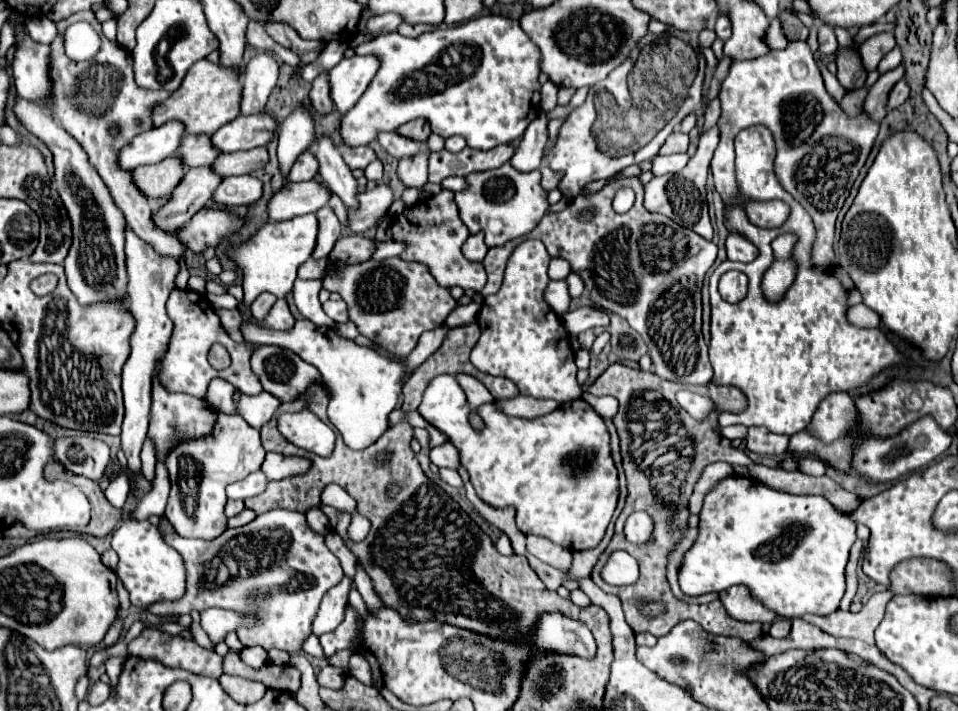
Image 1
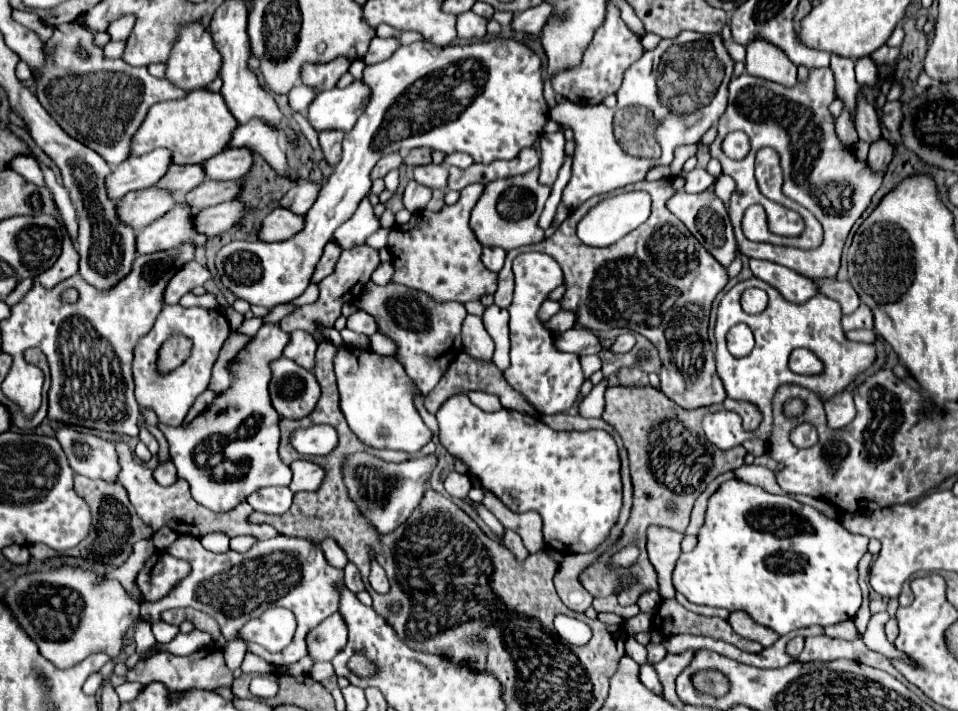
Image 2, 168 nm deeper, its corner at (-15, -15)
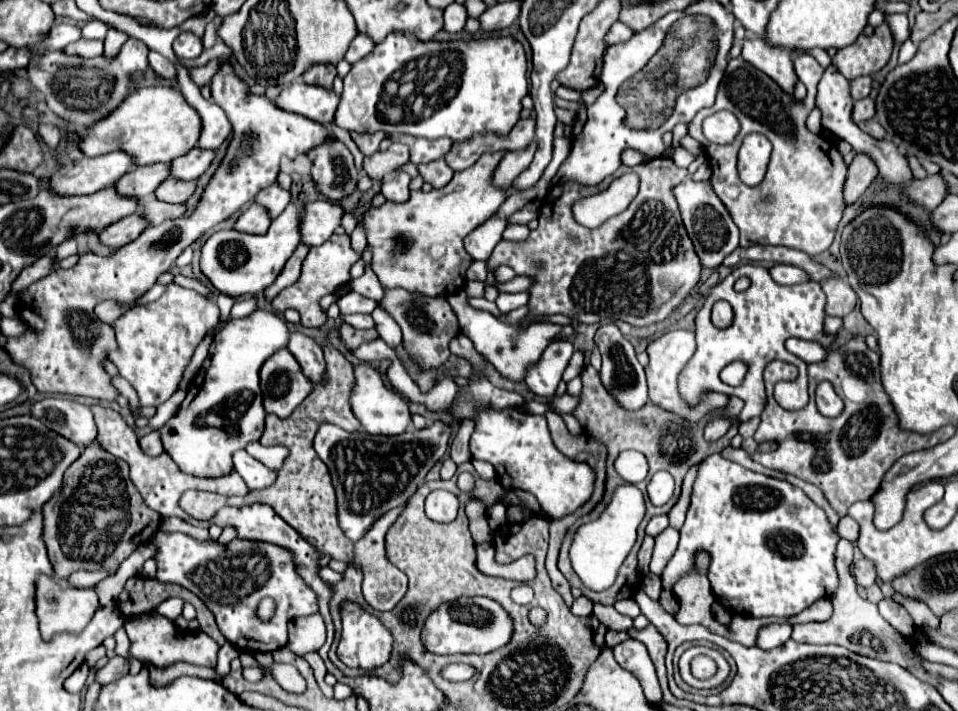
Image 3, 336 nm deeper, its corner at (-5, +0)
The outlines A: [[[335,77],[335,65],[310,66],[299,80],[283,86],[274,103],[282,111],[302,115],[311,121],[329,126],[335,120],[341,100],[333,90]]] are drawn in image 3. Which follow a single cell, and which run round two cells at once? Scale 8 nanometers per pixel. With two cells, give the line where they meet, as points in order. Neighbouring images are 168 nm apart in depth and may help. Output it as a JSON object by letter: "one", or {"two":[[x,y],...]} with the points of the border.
{"A":{"two":[[300,79],[308,84],[316,84],[332,90]]}}

